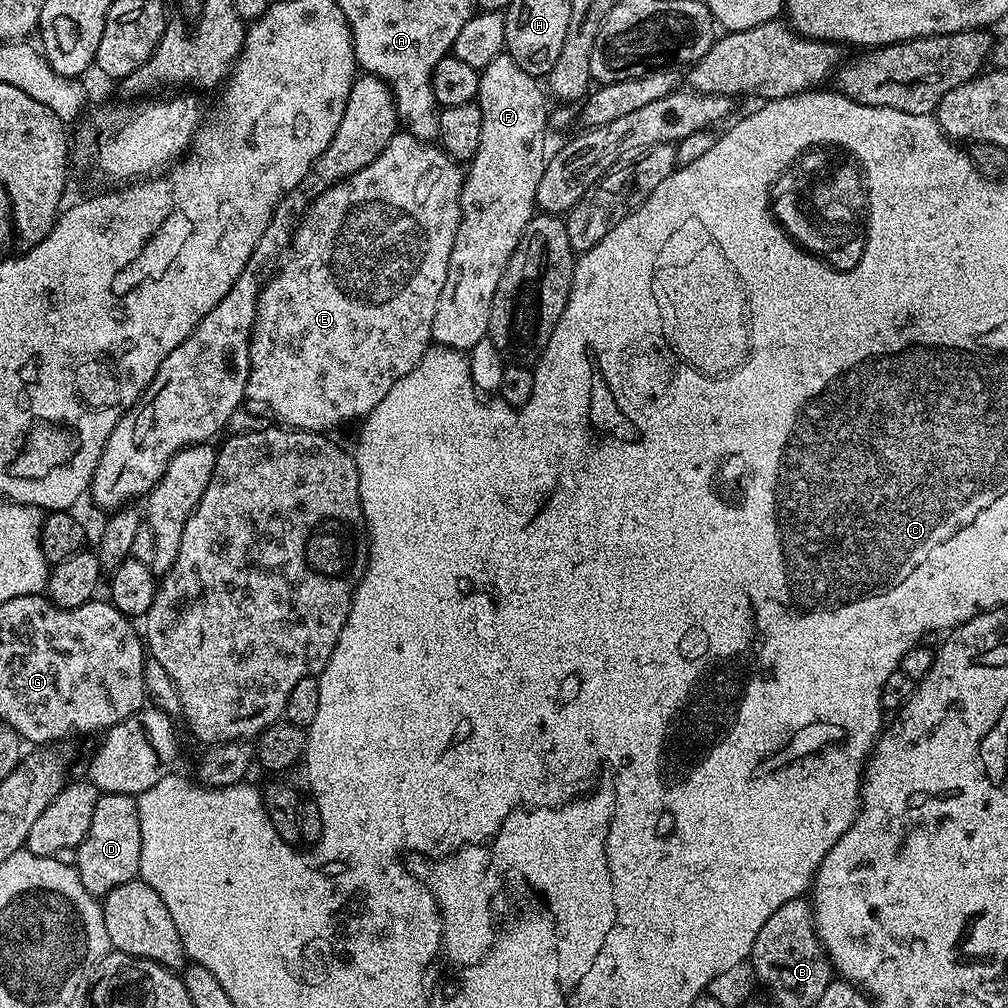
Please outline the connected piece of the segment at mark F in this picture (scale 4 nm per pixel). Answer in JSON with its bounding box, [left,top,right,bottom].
[432,56,550,350]

